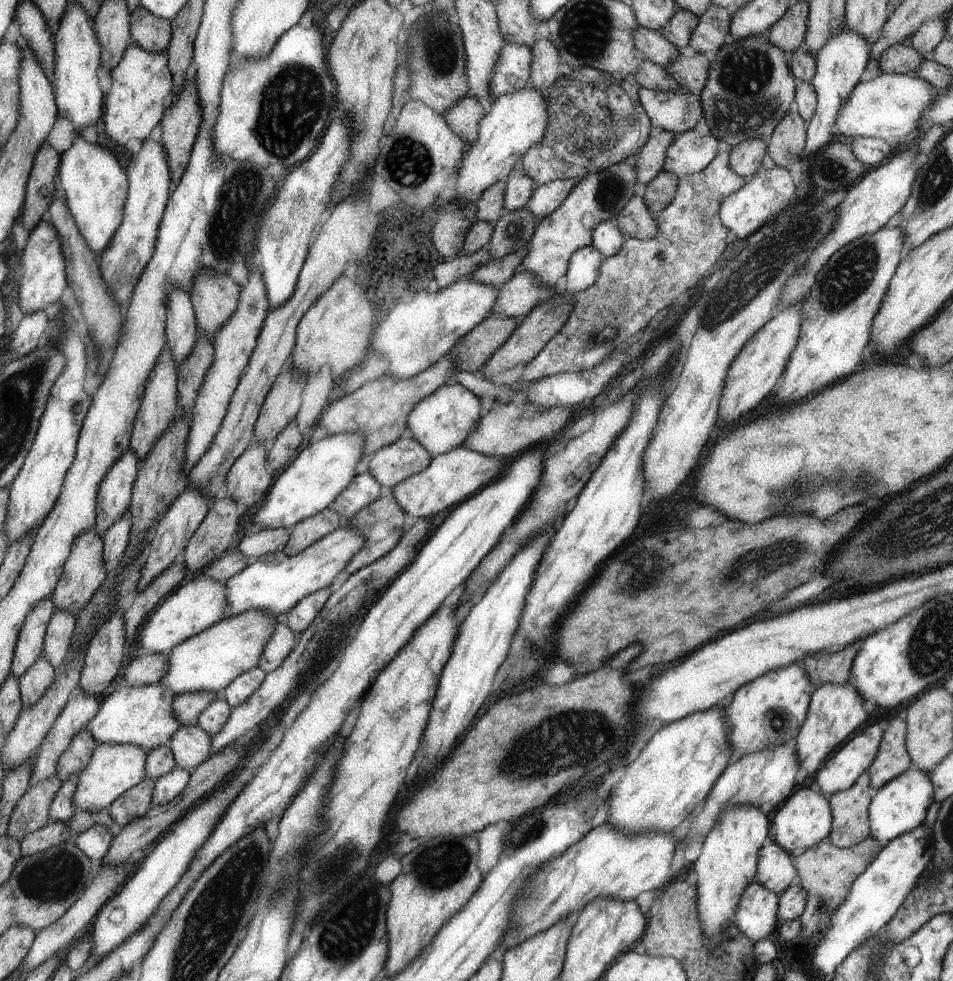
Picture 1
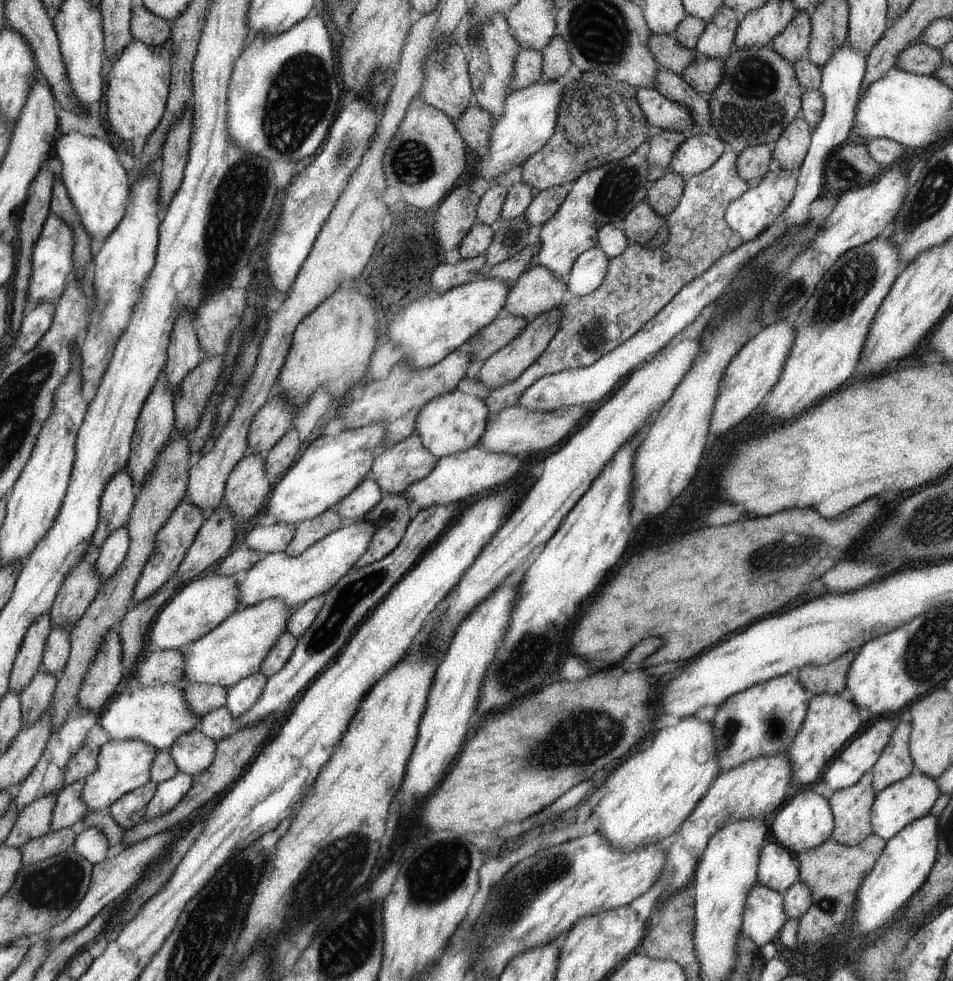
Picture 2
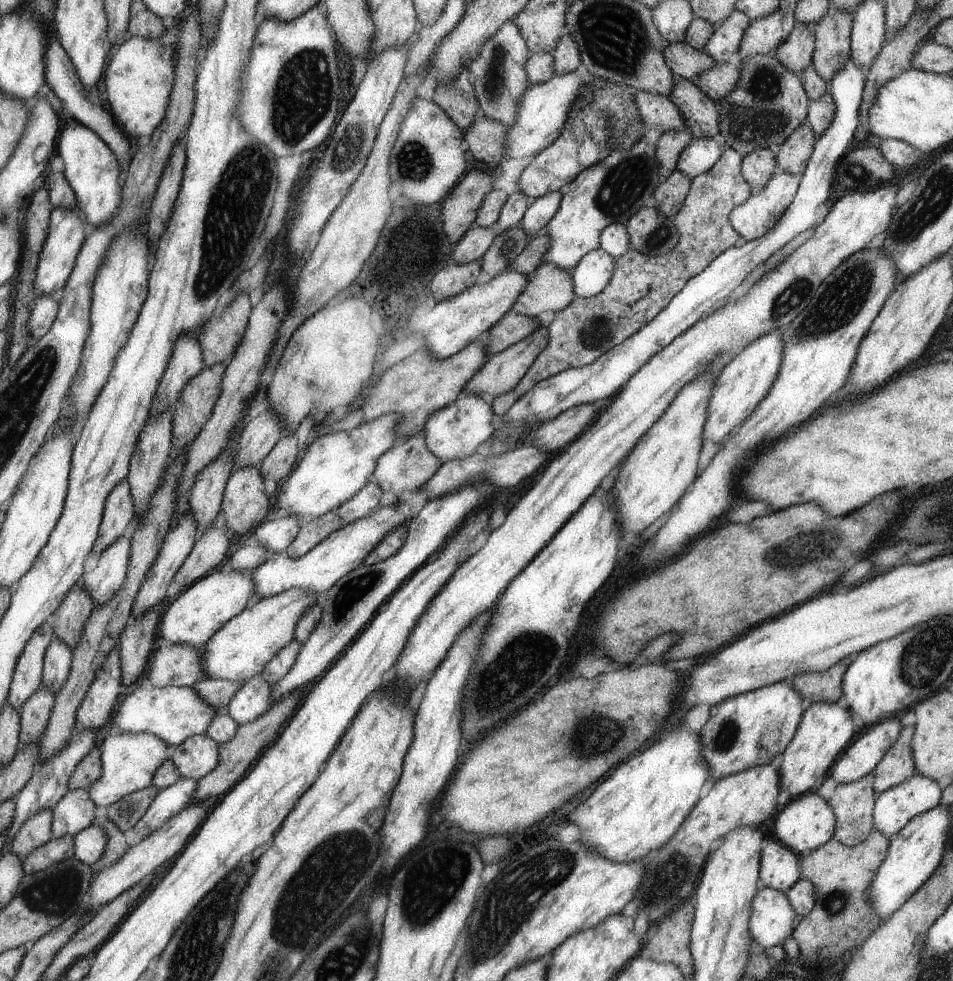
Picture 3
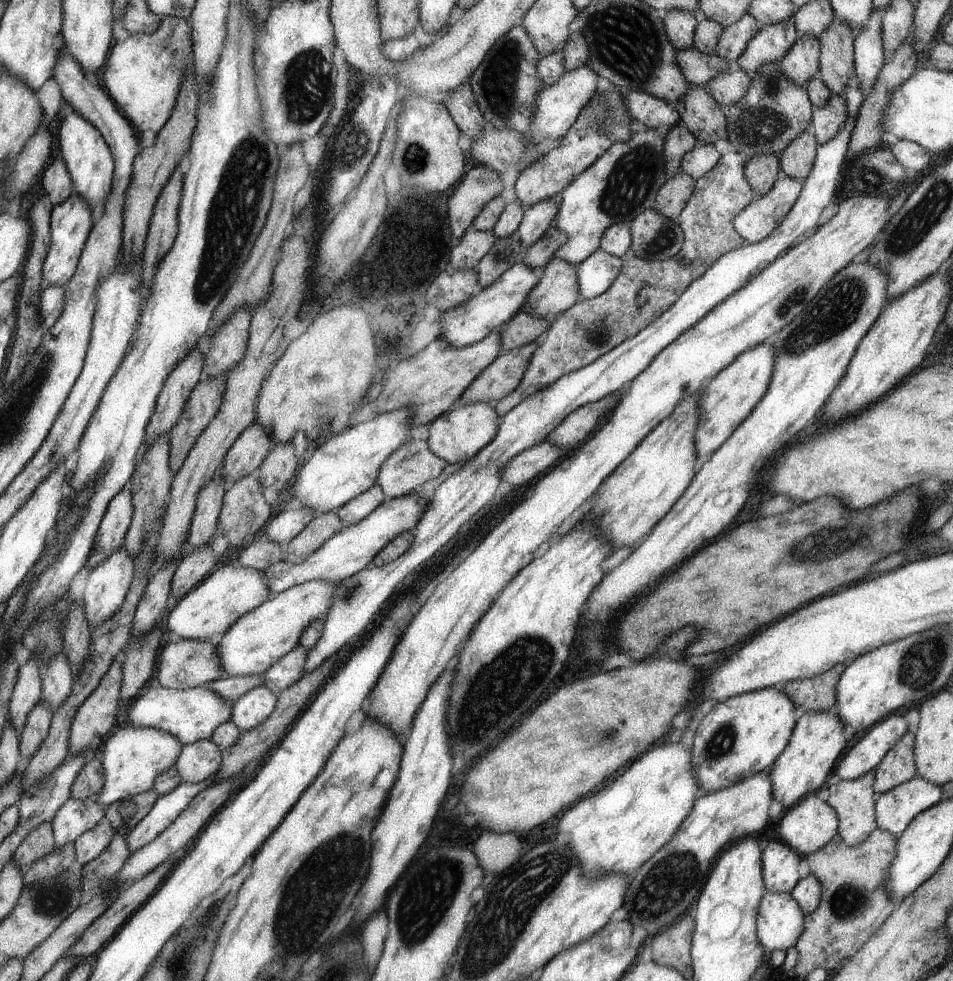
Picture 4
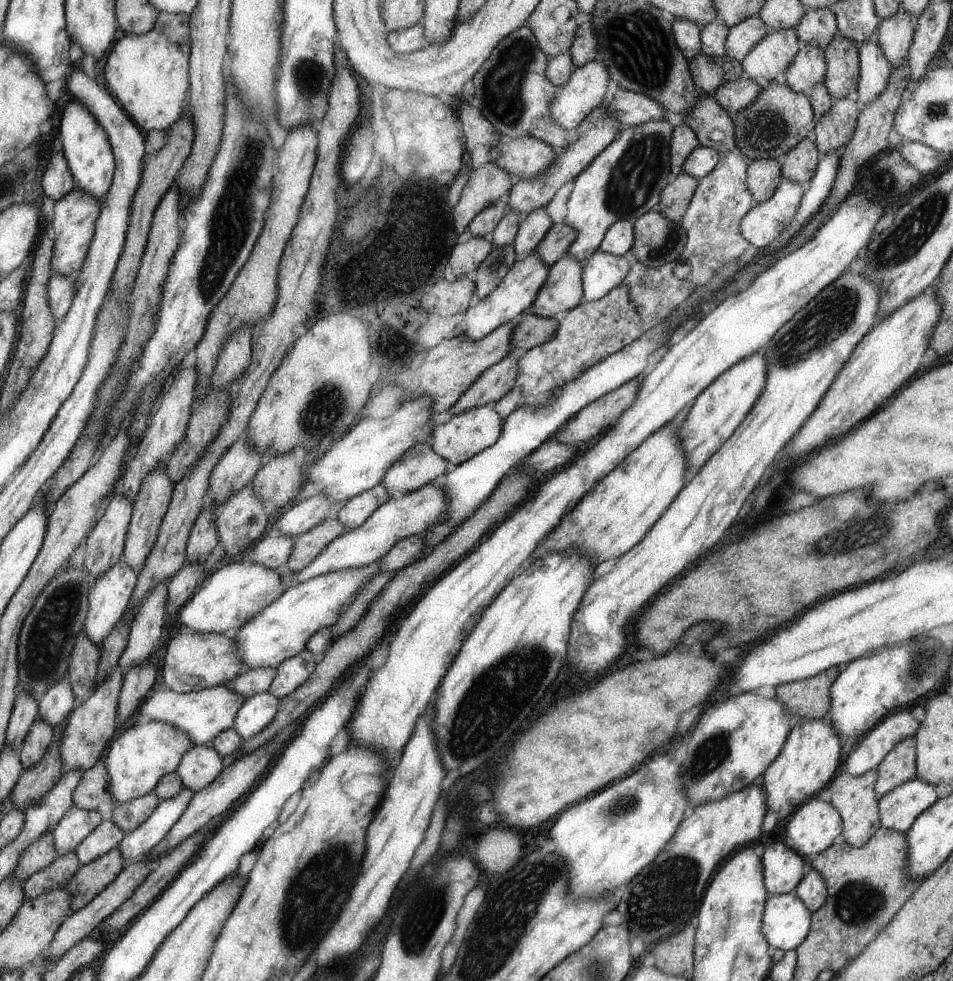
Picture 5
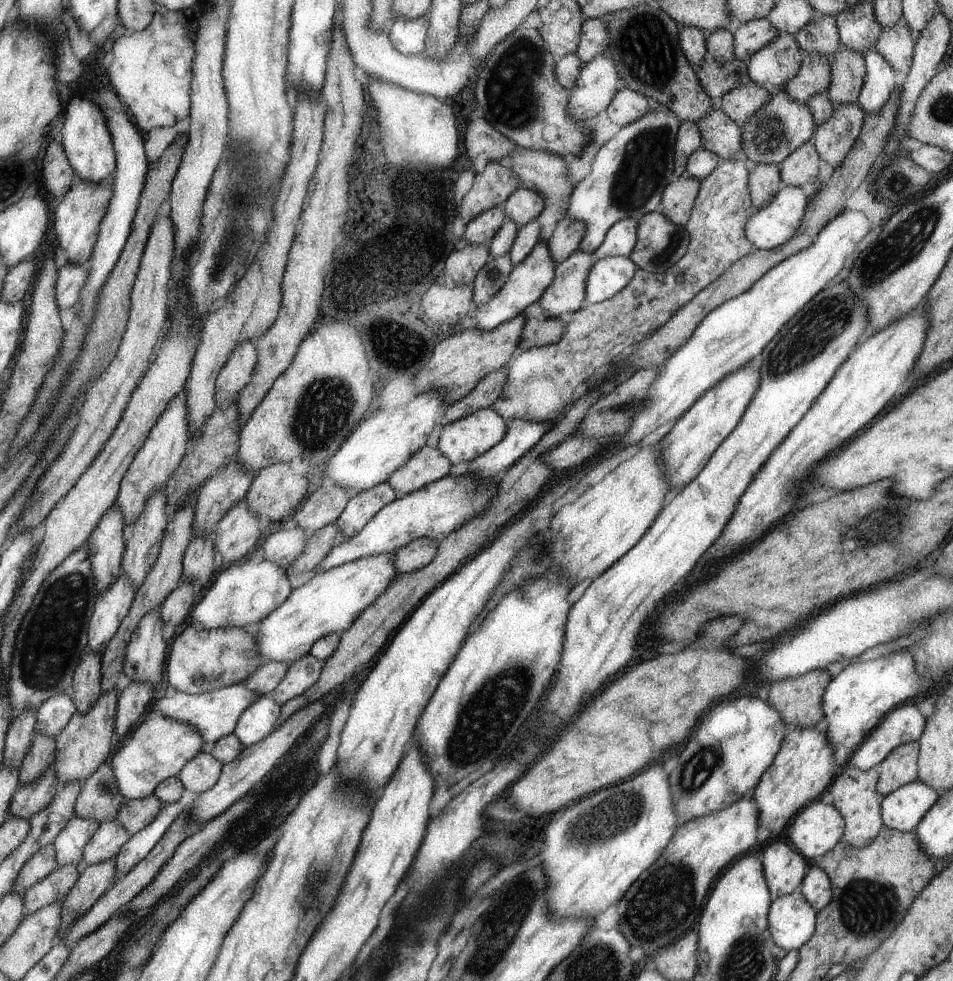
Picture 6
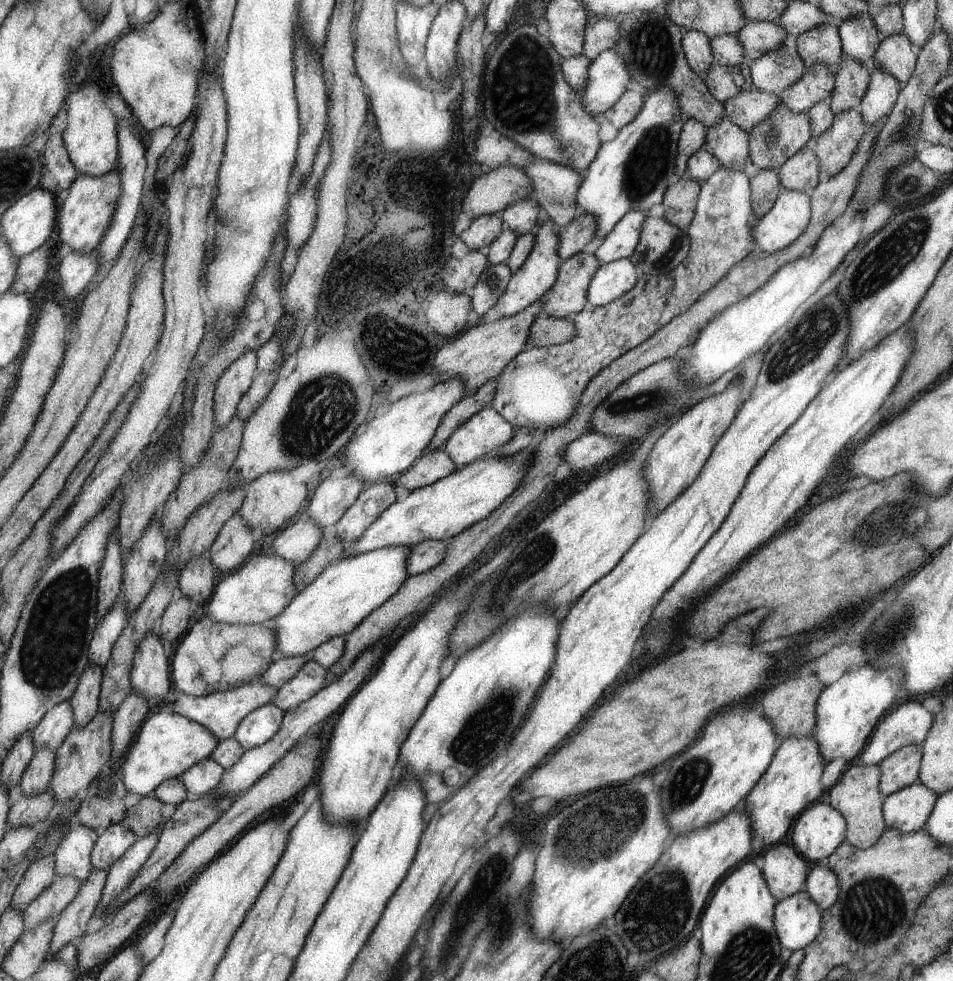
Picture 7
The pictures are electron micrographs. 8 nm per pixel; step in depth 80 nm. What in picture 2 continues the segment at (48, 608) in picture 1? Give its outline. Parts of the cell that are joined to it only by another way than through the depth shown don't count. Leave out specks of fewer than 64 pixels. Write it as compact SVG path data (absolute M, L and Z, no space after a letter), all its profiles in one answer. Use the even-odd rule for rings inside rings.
M48 614L36 619L36 622L28 630L27 636L19 648L10 676L11 691L18 693L18 696L41 670L47 640L53 626L51 615Z

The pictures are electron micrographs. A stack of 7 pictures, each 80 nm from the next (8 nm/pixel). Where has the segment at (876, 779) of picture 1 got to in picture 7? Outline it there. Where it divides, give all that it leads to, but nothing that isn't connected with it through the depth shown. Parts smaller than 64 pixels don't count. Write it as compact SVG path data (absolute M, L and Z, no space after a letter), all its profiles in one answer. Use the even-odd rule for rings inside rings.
M906 745L879 763L882 769L879 789L882 794L892 795L900 789L919 782L922 749L920 745Z

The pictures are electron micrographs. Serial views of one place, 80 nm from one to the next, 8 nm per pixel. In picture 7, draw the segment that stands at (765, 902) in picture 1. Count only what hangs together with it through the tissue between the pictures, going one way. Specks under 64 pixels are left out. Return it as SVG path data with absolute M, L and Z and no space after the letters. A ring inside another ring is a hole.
M804 890L776 904L774 921L780 944L798 951L814 942L823 930L823 910Z

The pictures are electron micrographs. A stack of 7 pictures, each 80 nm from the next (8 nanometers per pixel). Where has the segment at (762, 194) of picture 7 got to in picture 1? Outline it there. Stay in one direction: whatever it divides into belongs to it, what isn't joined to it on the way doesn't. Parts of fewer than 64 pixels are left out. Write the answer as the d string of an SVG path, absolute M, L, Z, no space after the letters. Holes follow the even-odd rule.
M752 138L740 140L734 148L730 148L730 165L741 177L750 179L762 167L762 160L766 156L767 139Z

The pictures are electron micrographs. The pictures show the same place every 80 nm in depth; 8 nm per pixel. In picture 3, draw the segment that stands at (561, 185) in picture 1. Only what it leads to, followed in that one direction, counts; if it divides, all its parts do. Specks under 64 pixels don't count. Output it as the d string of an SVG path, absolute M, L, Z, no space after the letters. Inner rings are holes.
M554 191L539 199L530 201L526 214L518 224L526 233L528 240L532 234L536 234L546 228L547 224L555 218L562 198L562 191Z

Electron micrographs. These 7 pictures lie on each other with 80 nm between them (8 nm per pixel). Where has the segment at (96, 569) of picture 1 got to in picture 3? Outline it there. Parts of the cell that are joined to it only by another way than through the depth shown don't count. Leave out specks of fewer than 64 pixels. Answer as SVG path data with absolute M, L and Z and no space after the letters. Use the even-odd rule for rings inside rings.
M85 589L81 592L70 592L64 597L55 612L55 637L66 642L70 648L77 647L82 638L86 621L90 618L94 601L87 595Z

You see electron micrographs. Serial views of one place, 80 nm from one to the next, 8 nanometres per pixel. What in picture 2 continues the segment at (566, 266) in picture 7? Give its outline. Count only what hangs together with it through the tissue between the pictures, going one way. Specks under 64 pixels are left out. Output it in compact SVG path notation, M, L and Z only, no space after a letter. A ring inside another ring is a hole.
M540 265L530 266L512 284L503 312L525 318L527 321L534 320L538 315L562 307L562 296L566 290L566 281L558 278L549 268Z

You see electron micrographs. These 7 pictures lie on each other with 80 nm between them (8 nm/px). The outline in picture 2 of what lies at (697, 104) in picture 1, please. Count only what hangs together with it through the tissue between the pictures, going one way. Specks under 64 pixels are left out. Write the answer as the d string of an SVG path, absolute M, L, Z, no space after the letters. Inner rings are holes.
M639 89L638 101L648 125L659 126L662 131L685 135L693 133L693 118L689 109L668 100L660 91Z

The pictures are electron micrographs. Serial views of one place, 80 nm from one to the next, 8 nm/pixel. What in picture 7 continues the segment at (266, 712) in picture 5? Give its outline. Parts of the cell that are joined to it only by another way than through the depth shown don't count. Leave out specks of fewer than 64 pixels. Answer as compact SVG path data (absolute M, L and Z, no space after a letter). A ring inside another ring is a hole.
M268 703L242 720L234 738L246 750L266 744L278 734L285 714L280 707Z

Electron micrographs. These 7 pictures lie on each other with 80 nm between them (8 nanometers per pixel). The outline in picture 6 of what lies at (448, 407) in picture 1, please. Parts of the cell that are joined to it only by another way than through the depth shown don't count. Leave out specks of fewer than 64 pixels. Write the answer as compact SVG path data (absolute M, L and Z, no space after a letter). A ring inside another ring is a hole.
M492 407L474 411L474 414L456 423L444 425L438 448L452 464L472 462L484 455L507 436L508 422Z

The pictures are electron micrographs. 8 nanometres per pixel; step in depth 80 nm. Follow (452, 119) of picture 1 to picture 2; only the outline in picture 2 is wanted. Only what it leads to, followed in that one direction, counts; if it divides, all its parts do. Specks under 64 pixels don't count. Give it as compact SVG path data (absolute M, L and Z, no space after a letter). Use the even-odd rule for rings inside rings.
M470 104L454 123L459 131L463 133L468 148L476 150L478 154L484 154L484 150L489 149L495 116L482 110L482 107L478 108L478 106Z

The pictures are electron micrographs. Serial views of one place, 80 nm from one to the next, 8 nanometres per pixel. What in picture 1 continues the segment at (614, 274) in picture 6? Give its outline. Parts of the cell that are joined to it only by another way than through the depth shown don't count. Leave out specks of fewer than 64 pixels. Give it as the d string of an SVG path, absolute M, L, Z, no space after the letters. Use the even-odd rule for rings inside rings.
M592 245L581 248L571 256L567 274L564 276L566 292L570 296L584 292L596 282L600 267L603 266L603 258L603 253Z

